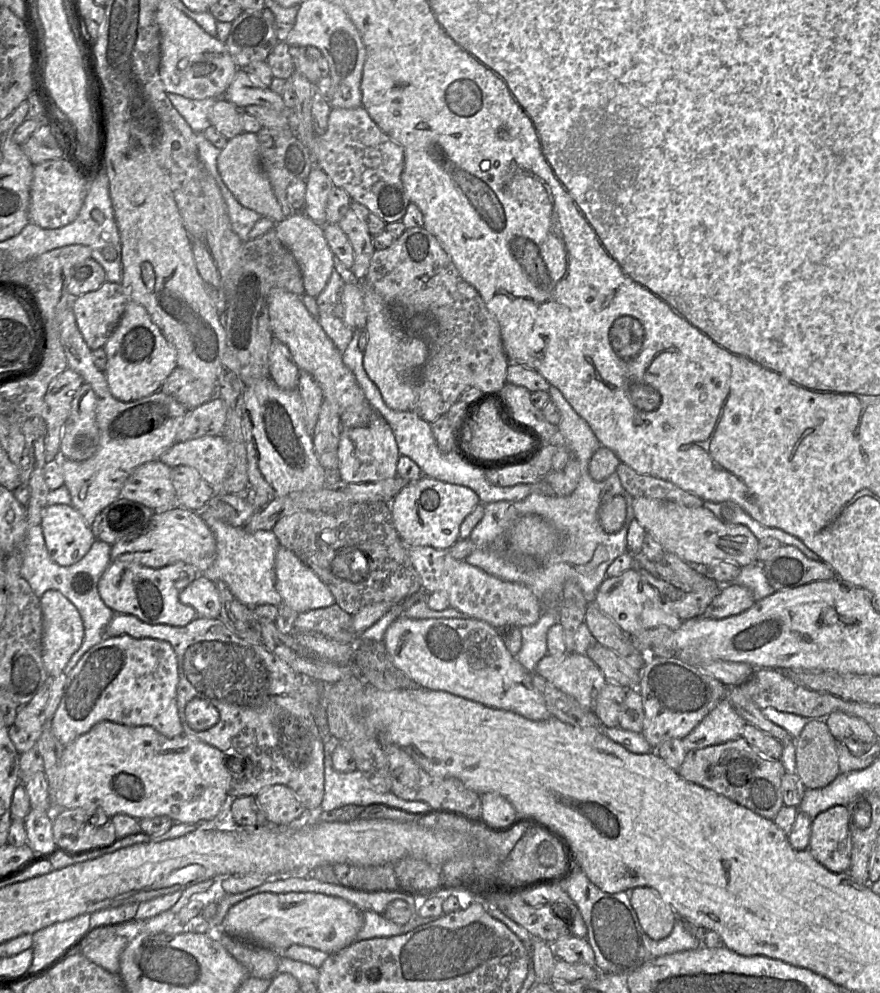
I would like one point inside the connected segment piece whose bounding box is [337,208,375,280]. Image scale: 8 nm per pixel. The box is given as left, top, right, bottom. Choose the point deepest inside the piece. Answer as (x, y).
(356, 230)

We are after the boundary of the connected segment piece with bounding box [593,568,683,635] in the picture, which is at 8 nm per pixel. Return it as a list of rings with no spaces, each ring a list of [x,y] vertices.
[[[633,568],[618,576],[606,577],[598,588],[593,601],[627,635],[639,634],[659,626],[677,629],[683,622],[676,615],[663,610],[658,592]]]

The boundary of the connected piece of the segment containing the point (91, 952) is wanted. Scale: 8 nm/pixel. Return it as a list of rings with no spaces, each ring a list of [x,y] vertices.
[[[115,936],[102,942],[92,942],[82,950],[82,953],[91,962],[100,966],[113,975],[119,973],[119,959],[126,948],[129,939]]]

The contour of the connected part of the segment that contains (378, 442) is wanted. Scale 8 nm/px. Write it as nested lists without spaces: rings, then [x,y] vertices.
[[[377,412],[364,427],[342,428],[338,445],[339,475],[344,483],[371,483],[397,476],[400,457],[393,432],[386,420]]]

